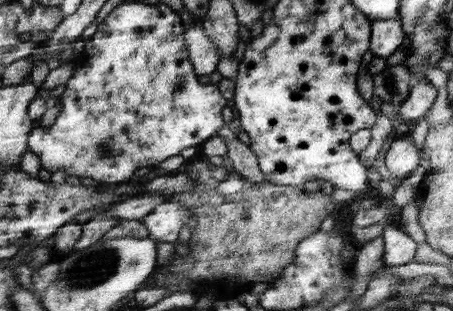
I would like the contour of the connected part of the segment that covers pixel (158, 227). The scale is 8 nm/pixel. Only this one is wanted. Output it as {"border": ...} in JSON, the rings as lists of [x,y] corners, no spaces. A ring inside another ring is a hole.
{"border":[[[168,198],[143,217],[142,222],[148,229],[148,237],[159,242],[177,243],[180,231],[188,223],[192,211]]]}

